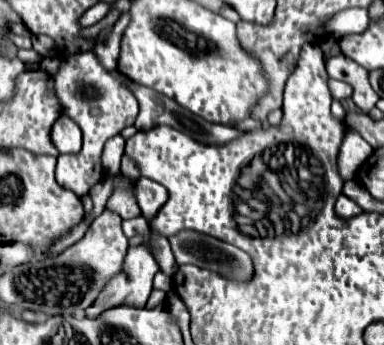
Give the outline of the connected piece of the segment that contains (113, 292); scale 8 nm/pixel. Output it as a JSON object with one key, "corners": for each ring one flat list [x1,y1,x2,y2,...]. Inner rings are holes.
{"corners":[[143,245,129,249,123,263,123,271,107,283,97,301,85,311,87,317,95,319,103,311,119,305,145,307,153,289,153,275,157,271,159,265]]}

